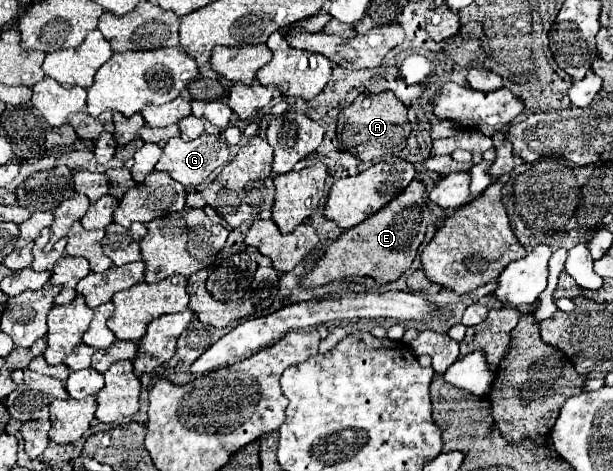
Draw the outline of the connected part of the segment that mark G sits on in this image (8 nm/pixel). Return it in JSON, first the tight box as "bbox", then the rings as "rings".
{"bbox":[155,134,229,186],"rings":[[[201,134],[195,140],[183,140],[183,138],[171,138],[165,146],[163,146],[163,154],[159,158],[159,162],[155,164],[155,170],[159,172],[167,172],[173,180],[177,180],[183,186],[197,186],[201,182],[205,182],[219,166],[223,166],[229,158],[229,146],[227,142],[223,142],[219,136],[211,136],[211,134]]]}

